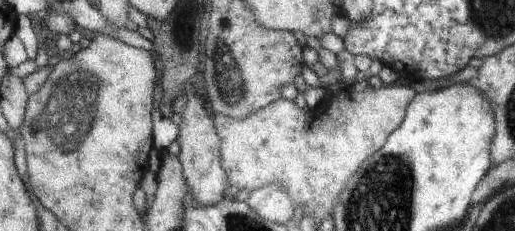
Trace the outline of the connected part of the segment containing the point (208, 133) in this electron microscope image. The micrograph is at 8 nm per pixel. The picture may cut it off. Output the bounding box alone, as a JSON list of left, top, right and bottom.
[176,94,227,205]

